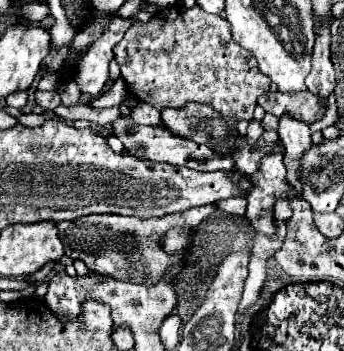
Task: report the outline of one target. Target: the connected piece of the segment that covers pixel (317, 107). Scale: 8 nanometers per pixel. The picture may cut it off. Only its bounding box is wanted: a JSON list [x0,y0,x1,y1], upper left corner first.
[258,91,326,123]

